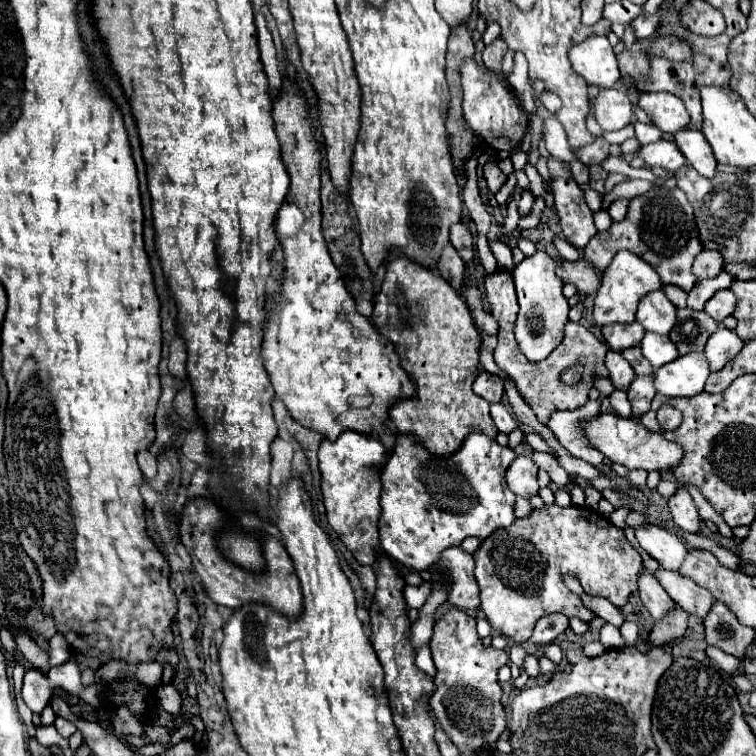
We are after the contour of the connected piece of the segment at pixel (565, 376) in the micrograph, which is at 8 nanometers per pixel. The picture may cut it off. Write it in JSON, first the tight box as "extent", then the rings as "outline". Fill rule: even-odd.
{"extent":[561,363,582,386],"outline":[[[576,363],[573,367],[565,370],[561,374],[561,380],[567,385],[578,386],[582,381],[582,376],[579,369],[581,368],[580,363]]]}

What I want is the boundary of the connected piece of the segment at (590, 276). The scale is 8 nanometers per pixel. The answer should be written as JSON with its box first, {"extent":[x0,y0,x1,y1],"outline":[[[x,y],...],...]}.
{"extent":[556,259,600,295],"outline":[[[586,259],[578,261],[562,261],[556,269],[558,277],[564,283],[572,283],[578,287],[578,293],[582,295],[594,295],[600,289],[600,277]]]}

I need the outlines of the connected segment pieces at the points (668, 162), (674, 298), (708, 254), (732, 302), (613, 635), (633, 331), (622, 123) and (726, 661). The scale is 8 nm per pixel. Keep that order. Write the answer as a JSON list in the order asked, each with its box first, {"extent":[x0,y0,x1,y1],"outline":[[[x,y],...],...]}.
[{"extent":[636,139,686,171],"outline":[[[664,139],[650,145],[642,145],[636,157],[642,159],[646,167],[662,167],[666,171],[676,171],[686,165],[686,157],[682,157],[676,143]]]},{"extent":[662,285,688,307],"outline":[[[666,285],[666,287],[662,287],[664,289],[664,293],[670,297],[670,301],[676,305],[676,307],[686,307],[686,297],[688,297],[688,293],[684,291],[684,289],[678,289],[678,287],[674,287],[674,285]]]},{"extent":[692,249,724,281],"outline":[[[702,249],[702,253],[698,253],[694,261],[692,271],[698,281],[706,277],[716,277],[722,271],[722,263],[724,263],[722,253],[718,253],[716,249]]]},{"extent":[704,289,736,321],"outline":[[[730,289],[718,291],[704,307],[704,311],[716,321],[724,321],[726,317],[730,317],[734,313],[734,309],[736,309],[736,297]]]},{"extent":[600,623,624,649],"outline":[[[606,623],[602,629],[600,629],[600,643],[606,647],[606,649],[622,649],[624,647],[624,639],[618,631],[618,627]]]},{"extent":[602,321,644,351],"outline":[[[636,321],[626,323],[626,325],[614,323],[614,325],[602,327],[602,335],[604,335],[604,341],[610,345],[610,349],[622,351],[632,345],[640,345],[640,341],[644,337],[644,329]]]},{"extent":[594,89,634,131],"outline":[[[600,89],[594,99],[594,117],[604,131],[618,131],[634,123],[634,109],[622,89]]]},{"extent":[706,646,739,674],"outline":[[[709,646],[706,649],[706,655],[712,661],[712,665],[729,674],[735,673],[739,667],[739,659],[716,647]]]}]

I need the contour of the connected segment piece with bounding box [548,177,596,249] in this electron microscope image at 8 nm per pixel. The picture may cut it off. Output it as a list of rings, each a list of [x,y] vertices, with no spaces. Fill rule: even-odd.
[[[552,179],[550,191],[556,203],[556,211],[560,217],[562,231],[566,239],[578,247],[584,249],[586,243],[594,237],[596,227],[592,221],[592,211],[586,205],[584,191],[578,187],[574,179]]]

